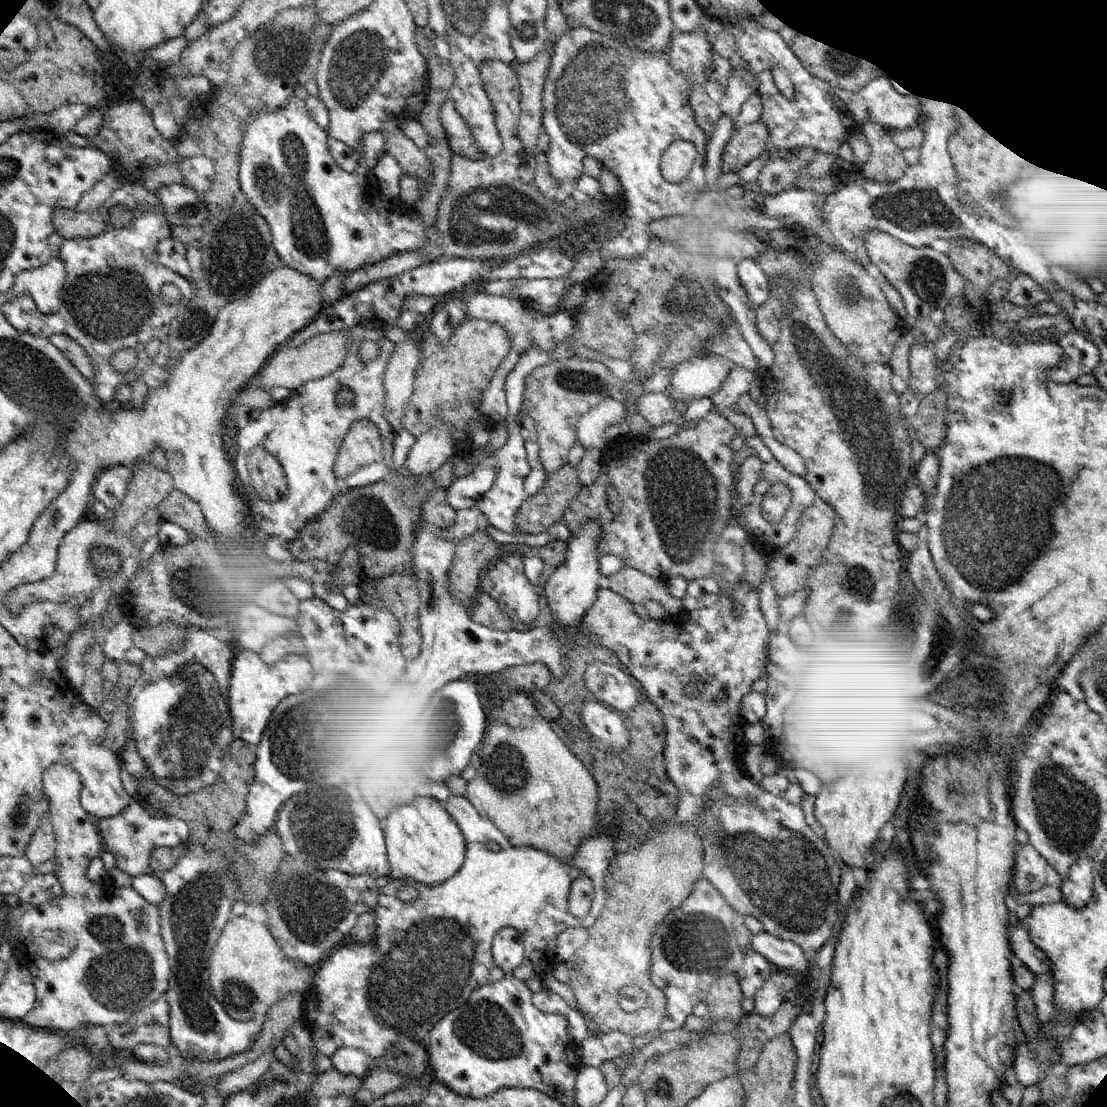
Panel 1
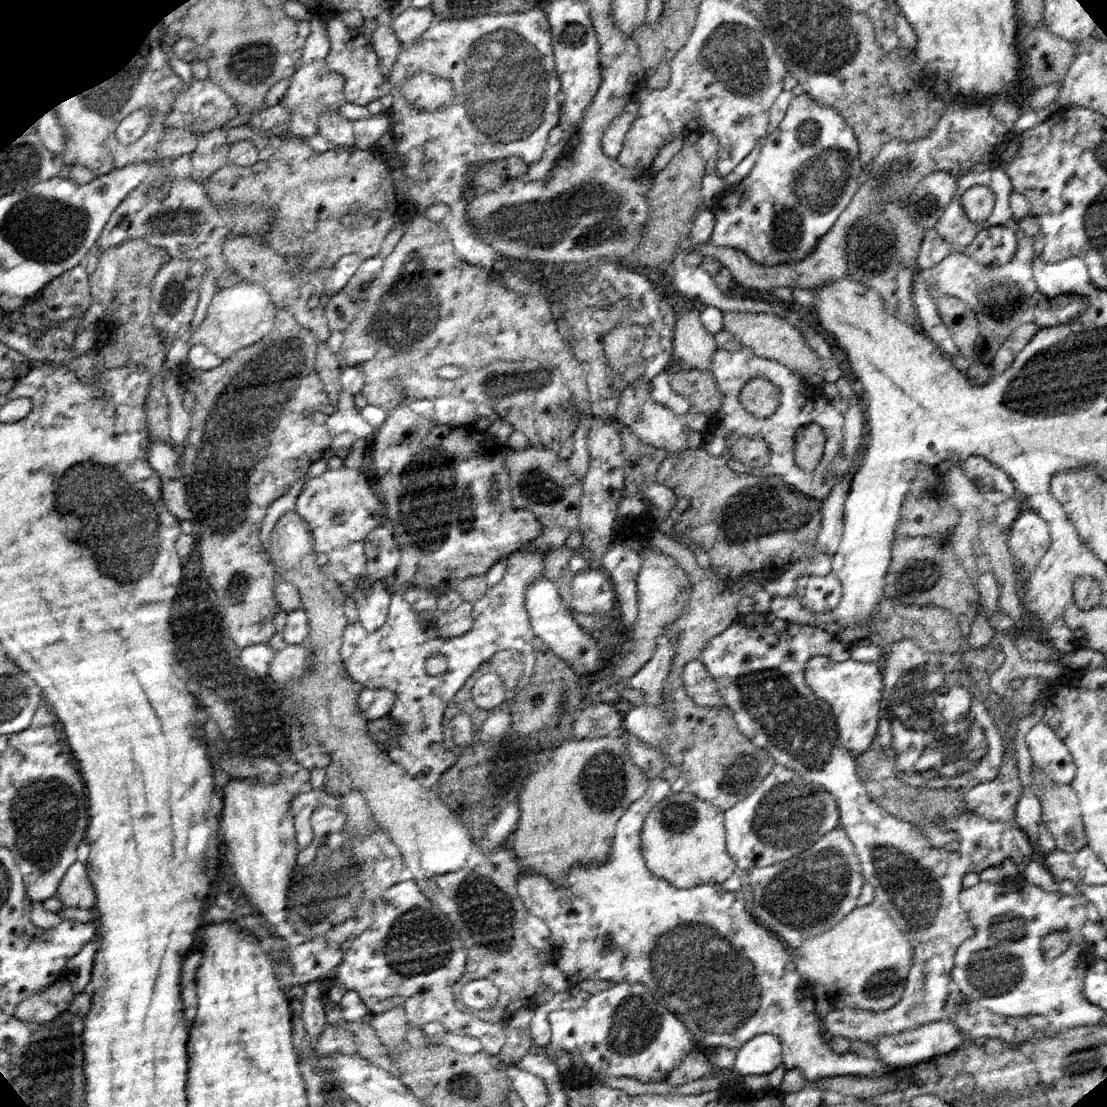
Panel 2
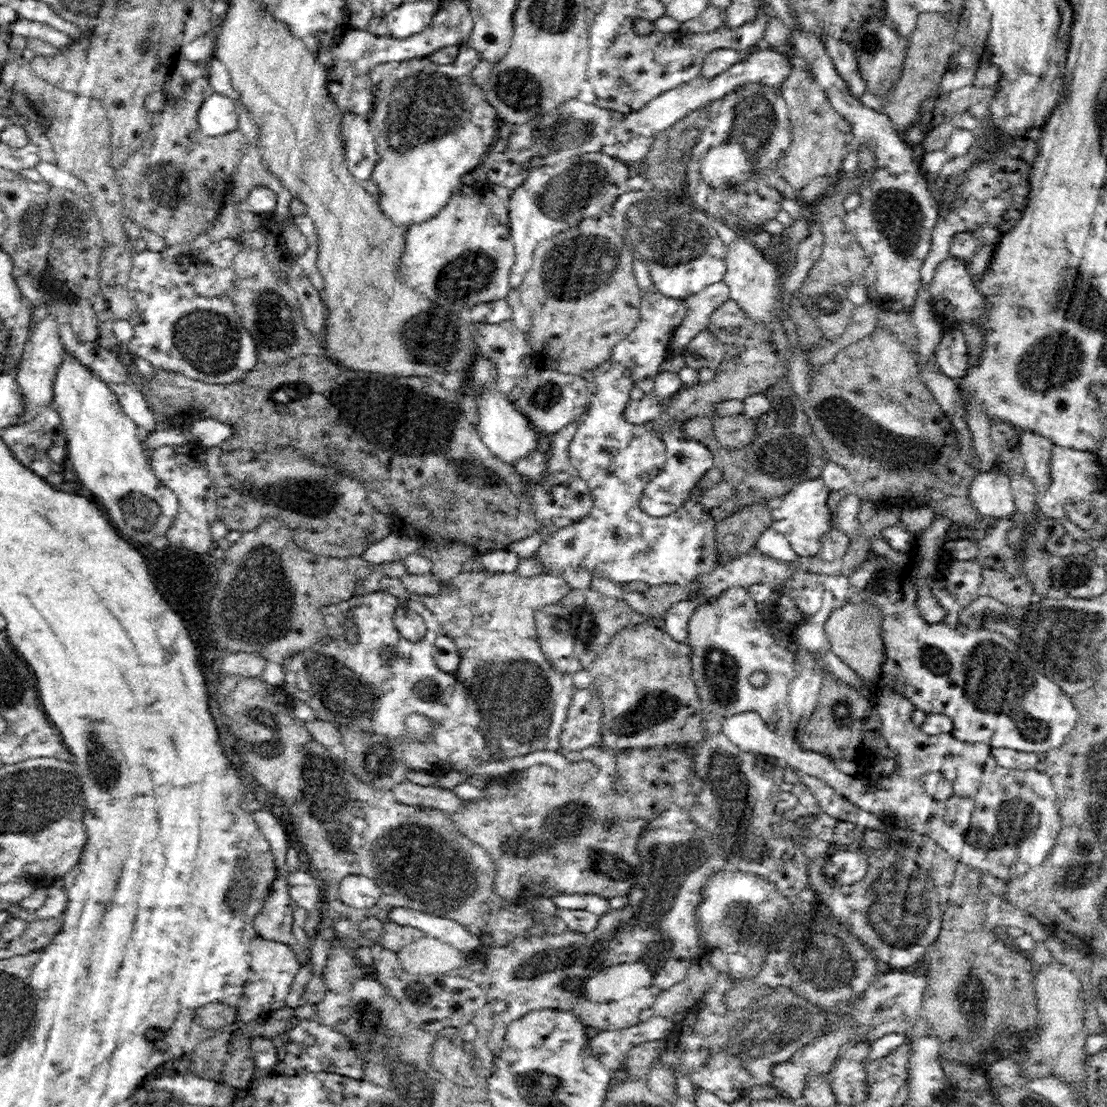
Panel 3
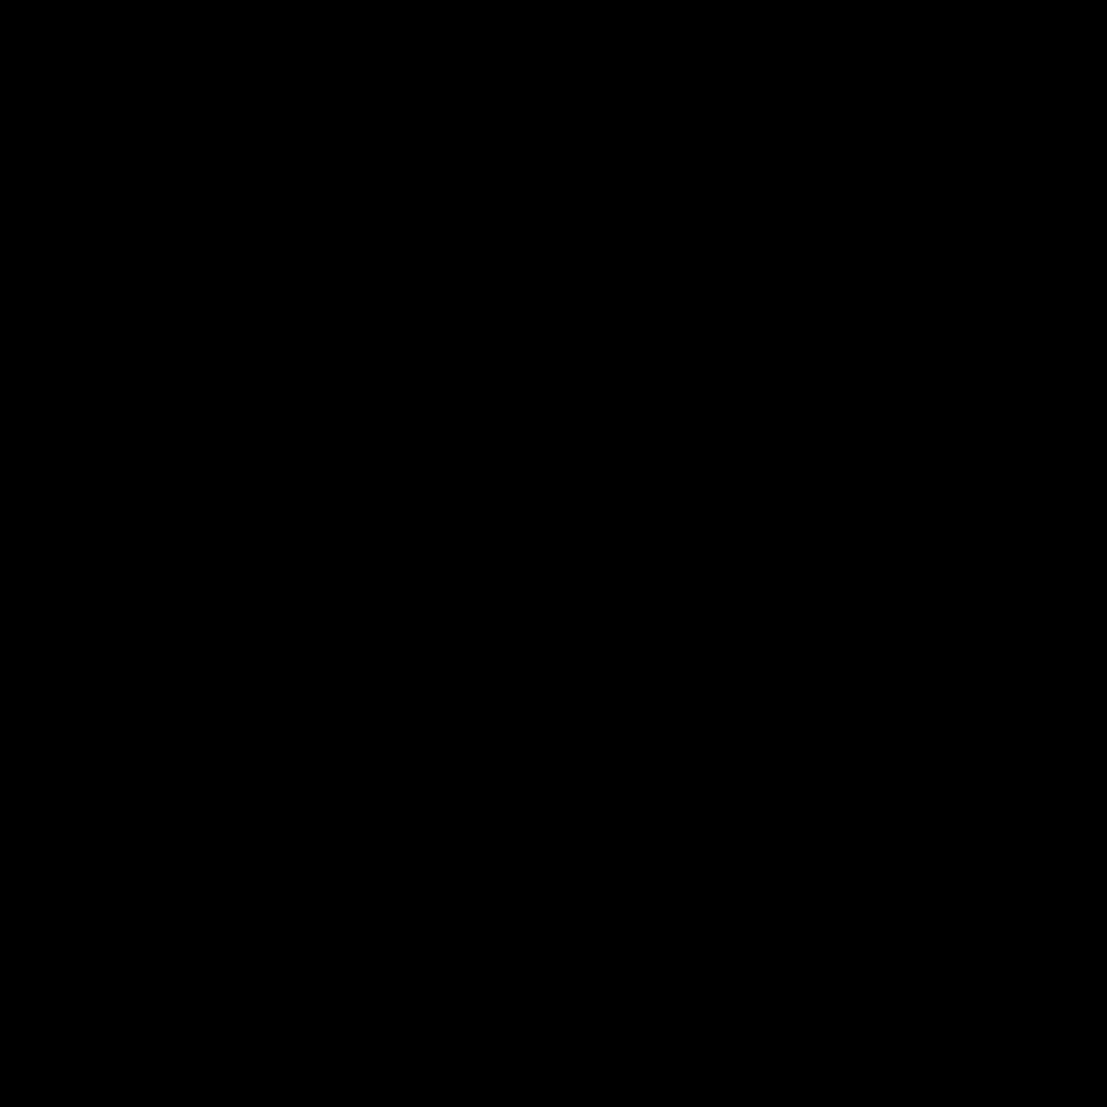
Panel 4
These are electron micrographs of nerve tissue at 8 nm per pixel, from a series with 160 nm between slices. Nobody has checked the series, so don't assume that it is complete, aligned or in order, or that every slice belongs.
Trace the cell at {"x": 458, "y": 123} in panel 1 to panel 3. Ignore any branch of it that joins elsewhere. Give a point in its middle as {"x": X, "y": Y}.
{"x": 1004, "y": 821}

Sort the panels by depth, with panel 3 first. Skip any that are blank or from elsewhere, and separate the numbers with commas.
3, 2, 1

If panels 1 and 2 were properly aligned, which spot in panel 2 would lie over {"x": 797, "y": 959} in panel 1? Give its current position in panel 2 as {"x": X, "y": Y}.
{"x": 317, "y": 964}

